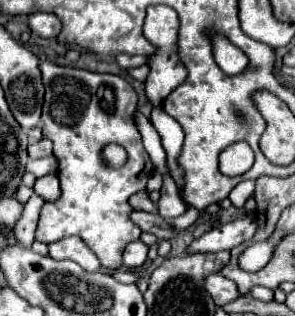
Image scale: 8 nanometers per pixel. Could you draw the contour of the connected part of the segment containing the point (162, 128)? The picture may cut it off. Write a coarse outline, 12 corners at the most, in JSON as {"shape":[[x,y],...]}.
{"shape":[[162,107],[150,115],[168,171],[182,195],[182,171],[178,167],[184,131]]}

